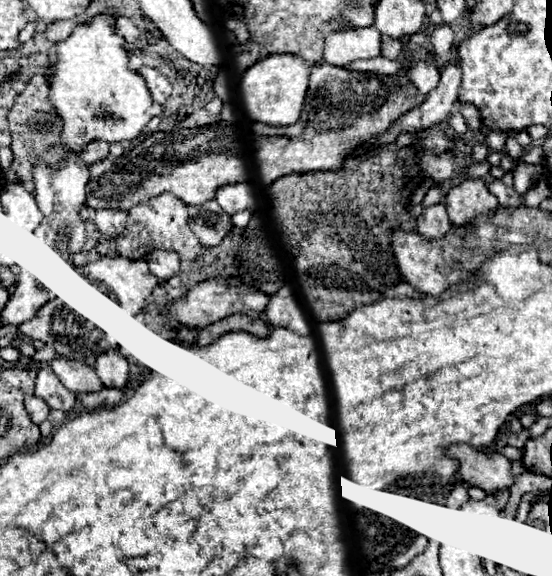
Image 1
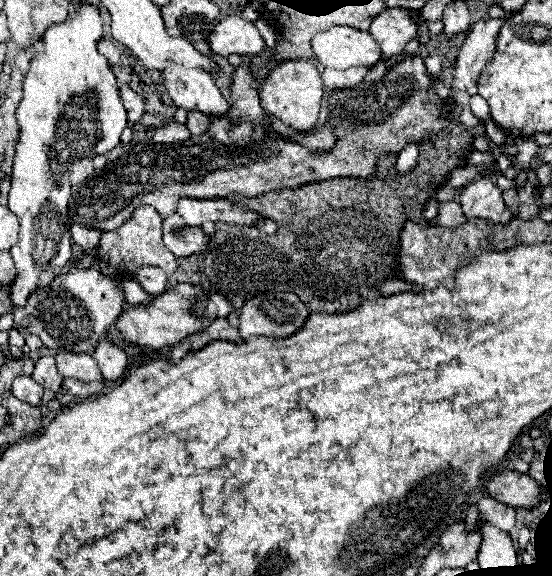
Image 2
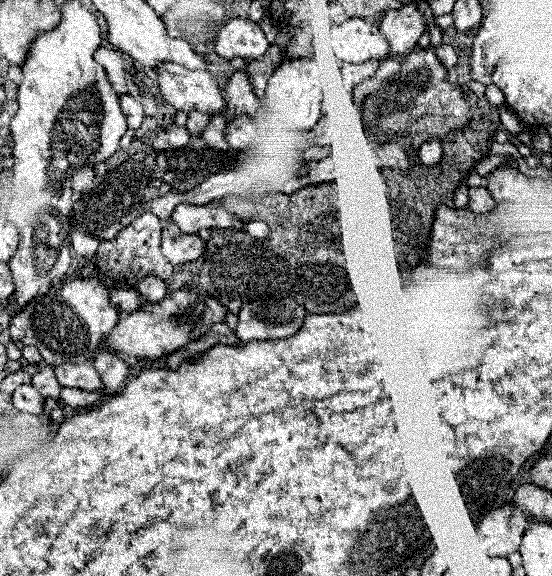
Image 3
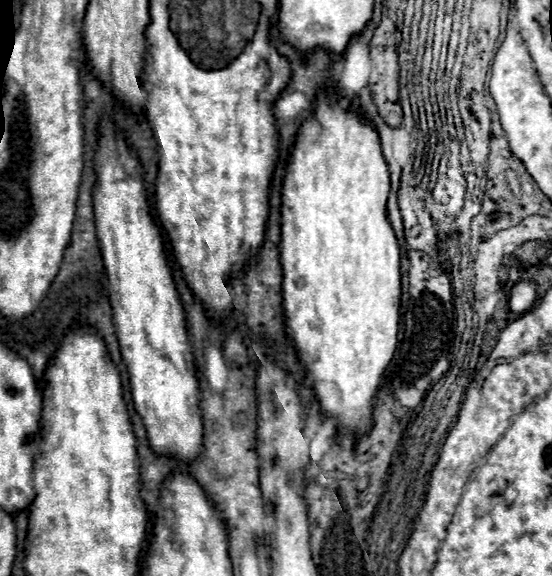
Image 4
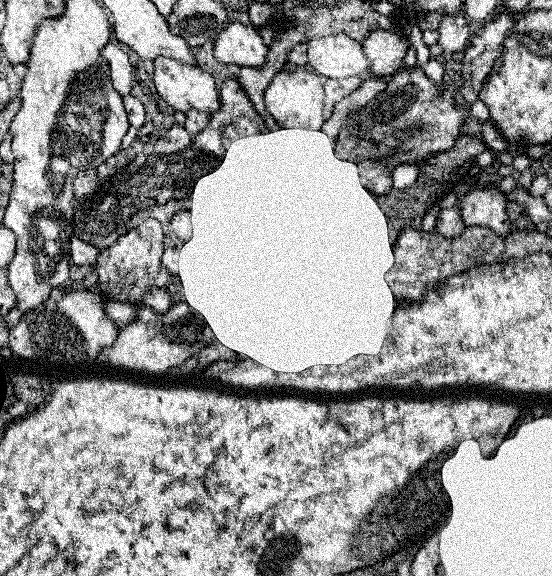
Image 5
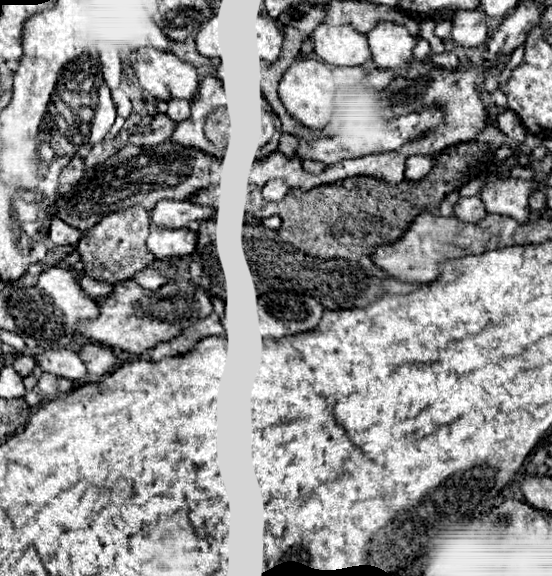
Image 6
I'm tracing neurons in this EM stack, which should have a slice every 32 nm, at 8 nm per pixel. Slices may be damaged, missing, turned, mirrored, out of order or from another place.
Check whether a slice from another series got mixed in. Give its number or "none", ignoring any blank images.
4

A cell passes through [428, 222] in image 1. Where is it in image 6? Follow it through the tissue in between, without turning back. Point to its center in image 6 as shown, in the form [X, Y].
[469, 211]

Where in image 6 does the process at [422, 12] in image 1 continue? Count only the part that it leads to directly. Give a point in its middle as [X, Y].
[392, 46]

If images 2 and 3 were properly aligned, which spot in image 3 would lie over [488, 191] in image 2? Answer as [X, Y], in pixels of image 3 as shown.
[513, 179]

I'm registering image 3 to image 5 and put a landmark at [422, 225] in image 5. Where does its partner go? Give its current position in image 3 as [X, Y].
[454, 201]

